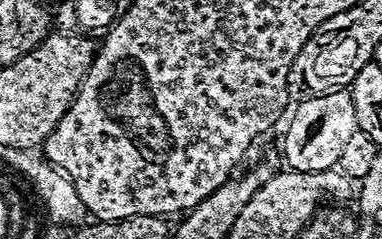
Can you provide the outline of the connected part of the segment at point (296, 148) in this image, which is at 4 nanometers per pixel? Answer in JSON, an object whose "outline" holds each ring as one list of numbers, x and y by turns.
{"outline":[[351,91,321,92,319,96,299,101,295,107,291,109,292,117,291,112,287,117,288,129,284,132,284,164,302,172,335,169,350,134,358,131]]}

